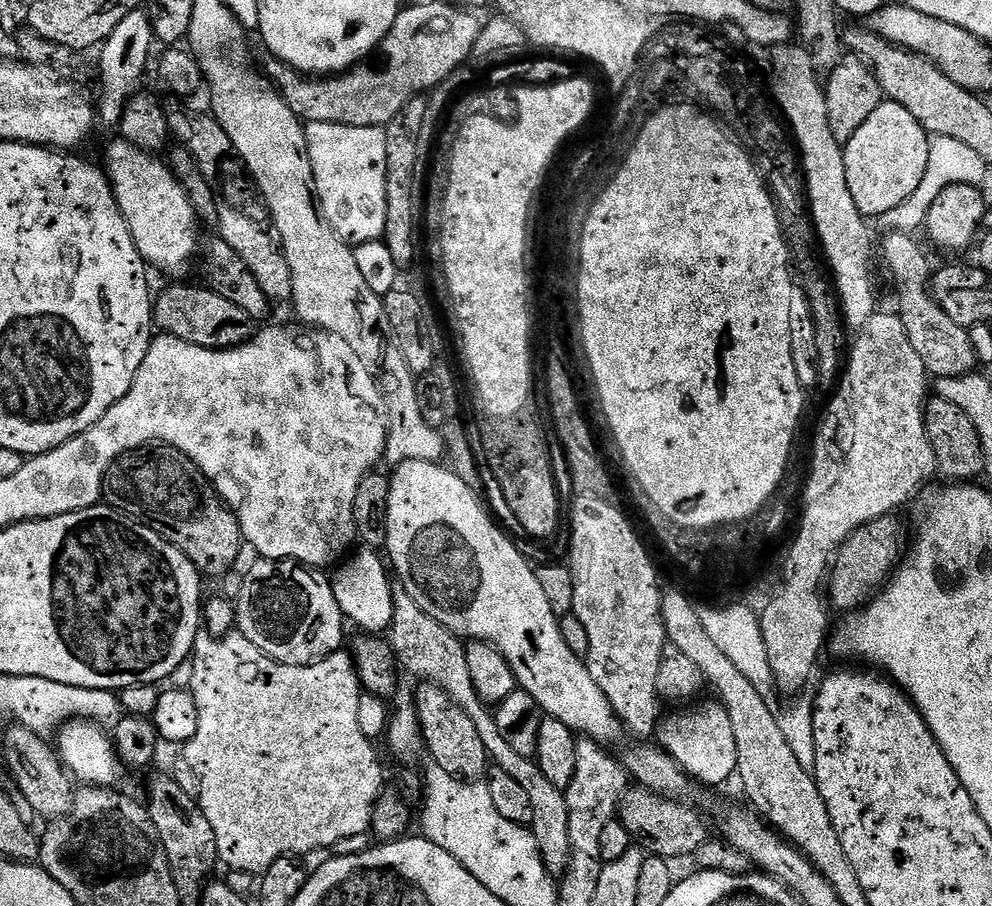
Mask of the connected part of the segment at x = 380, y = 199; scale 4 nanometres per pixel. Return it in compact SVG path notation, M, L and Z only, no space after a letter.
M324 130L316 145L307 149L312 164L314 196L329 228L343 243L359 246L379 241L384 235L387 212L386 148L383 143L367 144L356 130Z

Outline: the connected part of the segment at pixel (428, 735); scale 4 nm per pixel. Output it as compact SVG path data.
M424 686L421 689L416 697L416 706L417 713L420 715L423 745L426 747L427 755L432 755L430 756L431 763L437 764L459 781L479 781L482 777L480 775L484 771L485 773L489 771L490 749L482 742L476 723L465 712L461 712L441 688Z

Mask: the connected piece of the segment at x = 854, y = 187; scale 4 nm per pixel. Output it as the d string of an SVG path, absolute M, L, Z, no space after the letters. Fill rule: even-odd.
M881 102L844 145L846 186L861 217L884 216L901 208L918 190L928 165L930 137L902 106Z

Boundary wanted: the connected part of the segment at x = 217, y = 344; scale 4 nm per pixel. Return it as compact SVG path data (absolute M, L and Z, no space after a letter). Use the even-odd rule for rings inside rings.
M176 284L173 288L166 289L161 296L159 293L155 297L154 324L163 335L173 336L199 348L213 350L240 348L254 335L253 318L234 301L228 301L219 291L187 288L184 284Z

